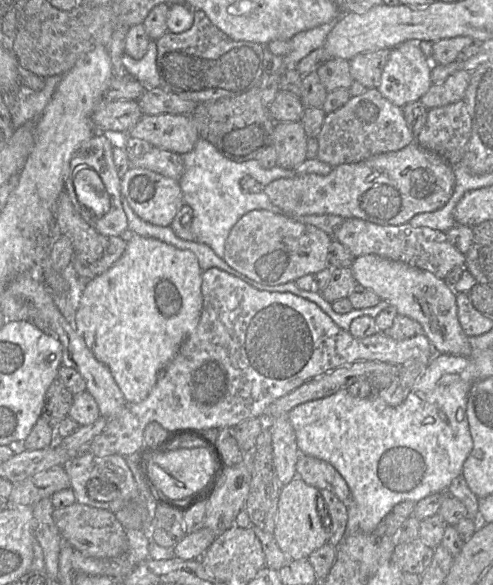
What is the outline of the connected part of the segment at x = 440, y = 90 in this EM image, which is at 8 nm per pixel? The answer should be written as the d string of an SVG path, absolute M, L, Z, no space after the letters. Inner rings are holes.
M463 70L457 71L451 74L442 84L432 84L421 97L421 103L427 109L432 109L464 100L471 73Z

